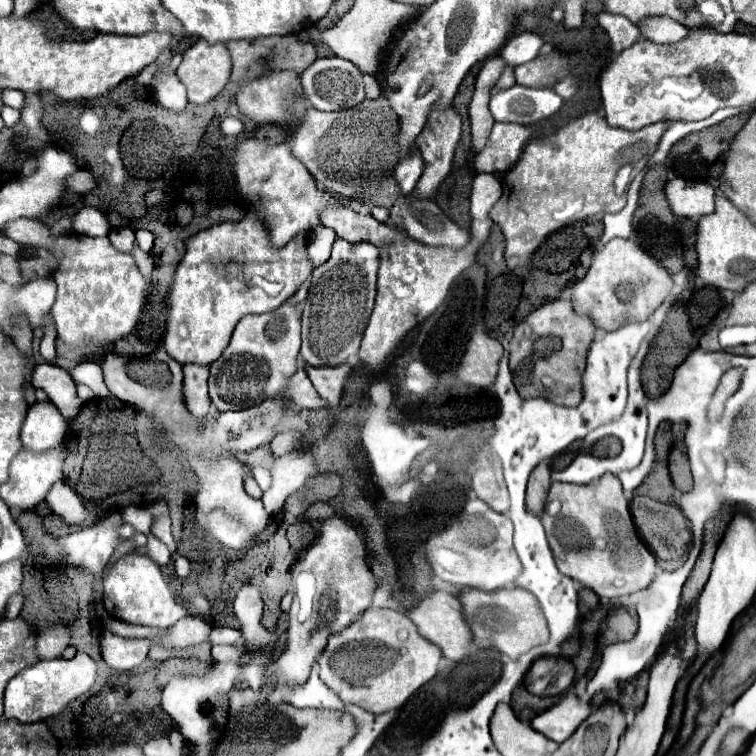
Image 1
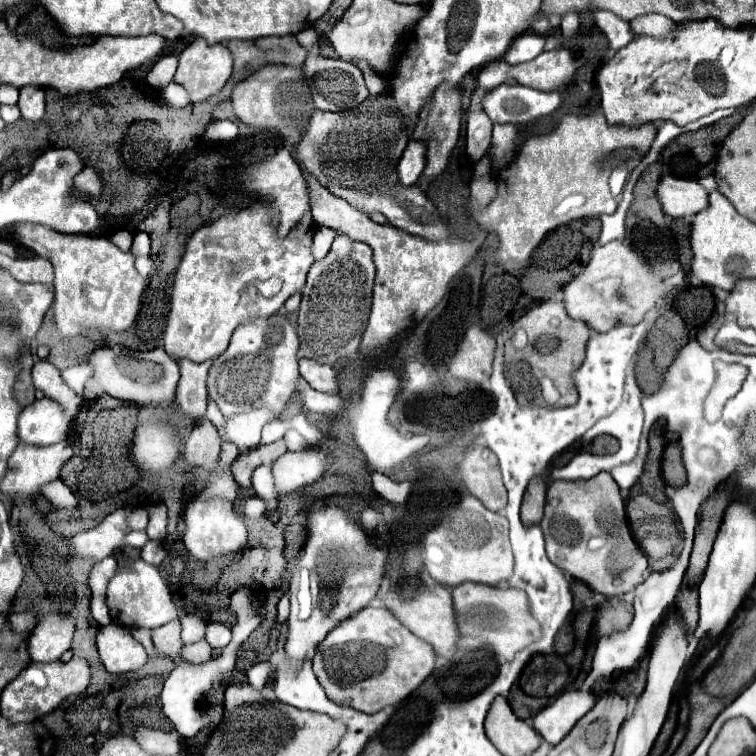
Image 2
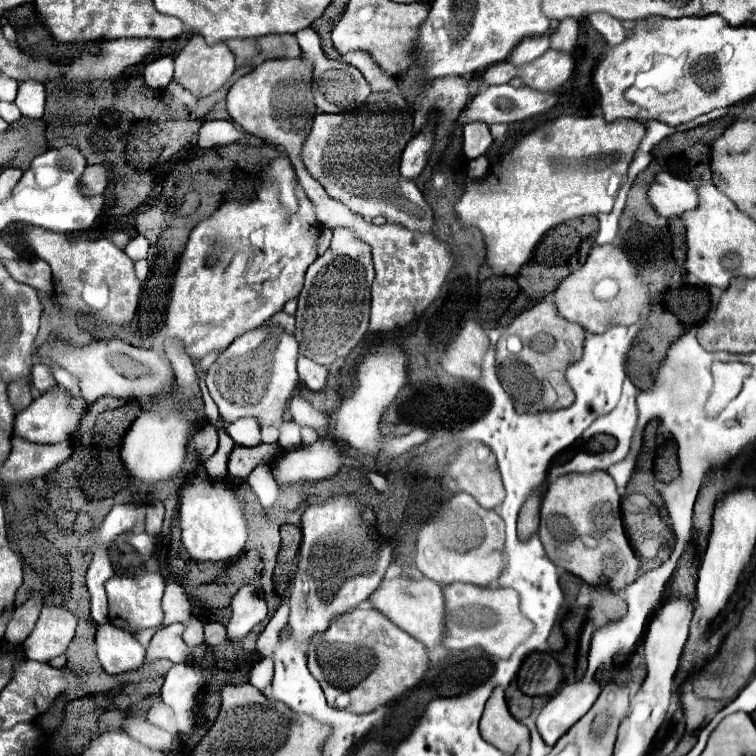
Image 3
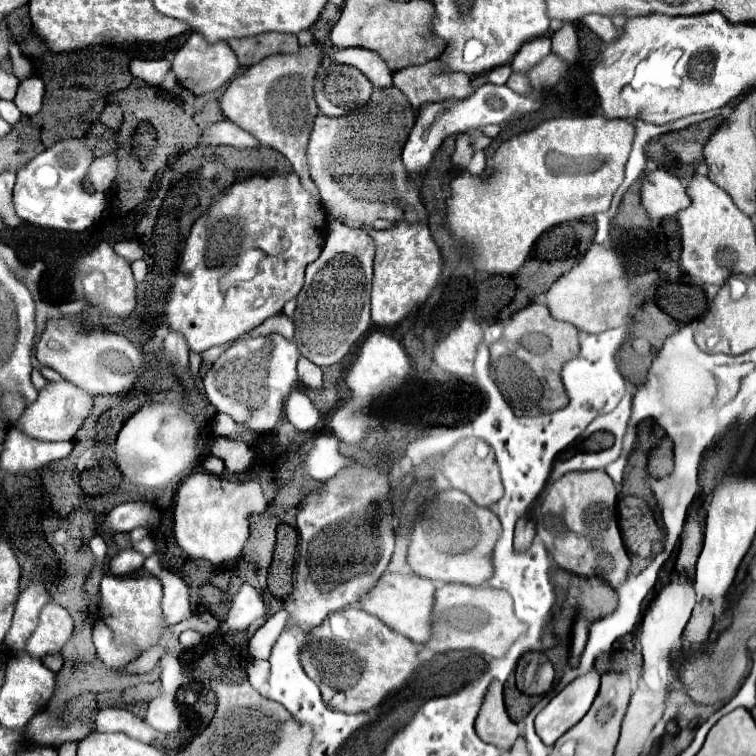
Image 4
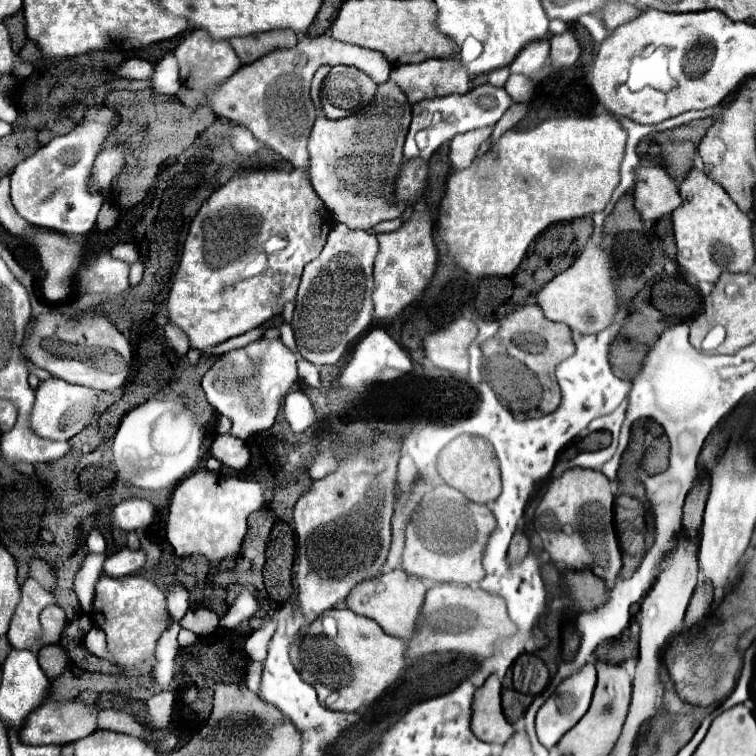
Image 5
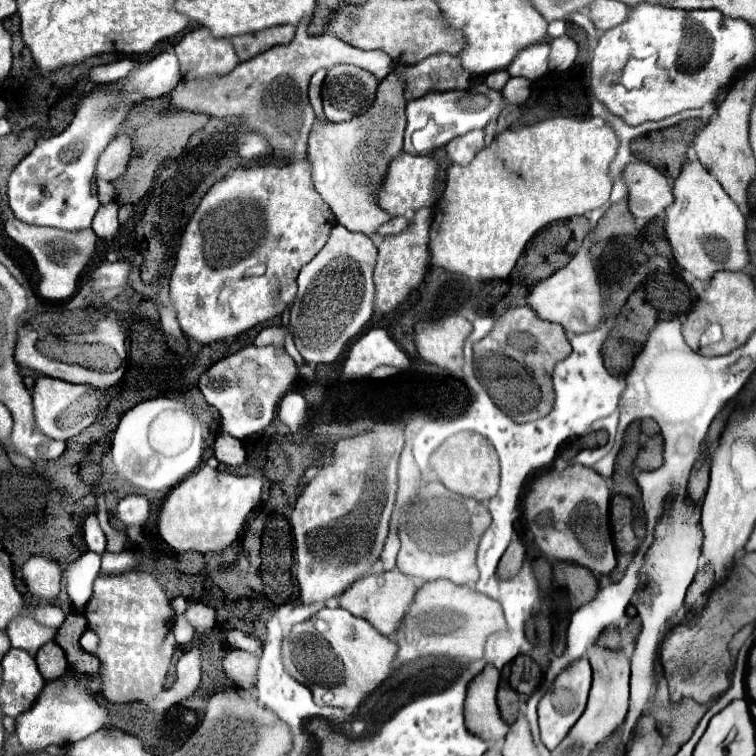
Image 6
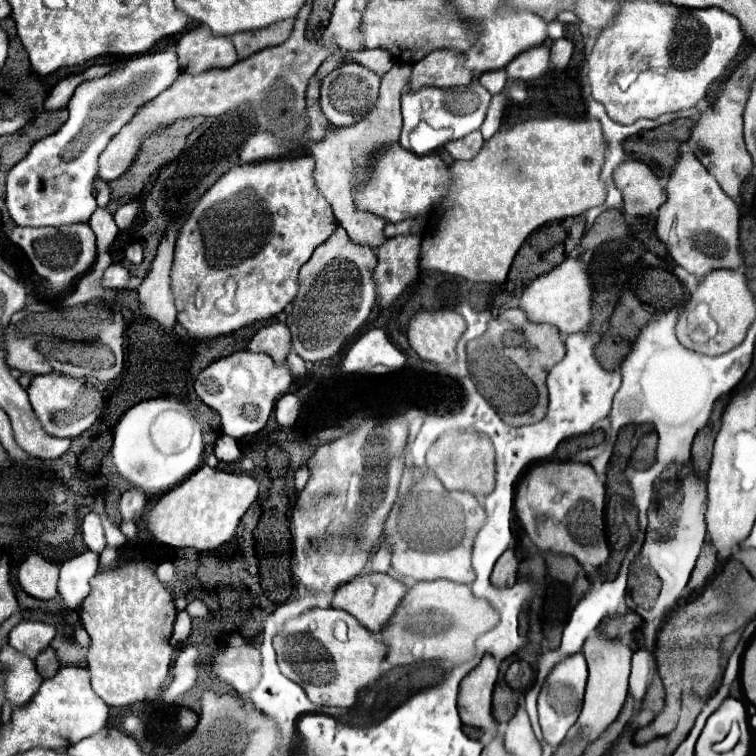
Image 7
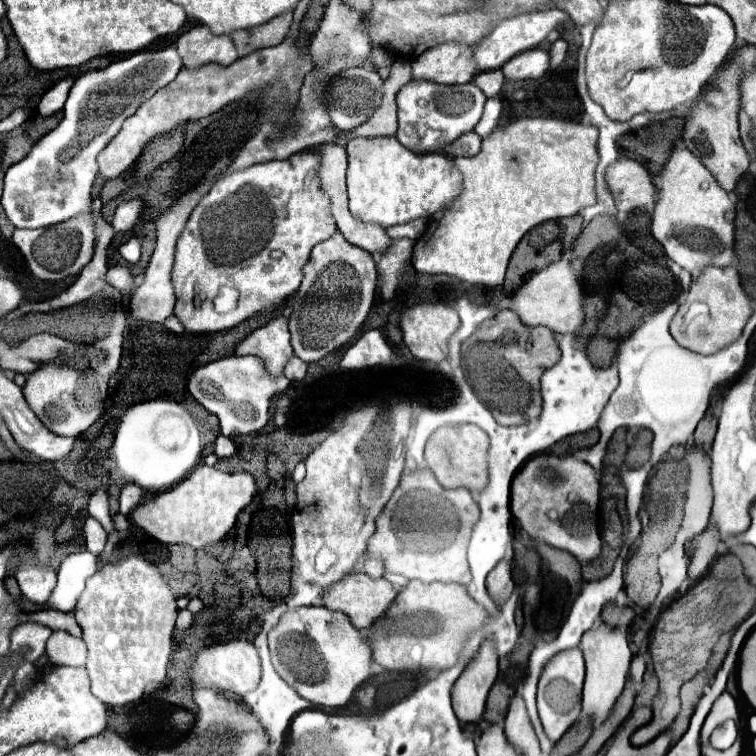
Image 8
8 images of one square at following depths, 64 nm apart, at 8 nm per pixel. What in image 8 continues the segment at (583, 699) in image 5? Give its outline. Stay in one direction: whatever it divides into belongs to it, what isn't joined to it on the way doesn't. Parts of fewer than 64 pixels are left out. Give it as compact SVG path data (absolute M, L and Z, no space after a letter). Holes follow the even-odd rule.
M580 648L562 650L546 662L538 682L538 714L544 732L552 742L560 740L560 736L578 720L582 704L582 682L584 682L584 658Z

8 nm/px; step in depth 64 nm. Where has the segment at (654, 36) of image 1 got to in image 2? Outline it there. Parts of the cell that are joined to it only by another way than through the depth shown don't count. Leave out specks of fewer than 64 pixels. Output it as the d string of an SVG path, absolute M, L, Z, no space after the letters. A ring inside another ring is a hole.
M648 14L630 22L630 28L634 30L634 34L648 34L648 36L658 36L658 38L666 36L672 26L674 22L660 14Z

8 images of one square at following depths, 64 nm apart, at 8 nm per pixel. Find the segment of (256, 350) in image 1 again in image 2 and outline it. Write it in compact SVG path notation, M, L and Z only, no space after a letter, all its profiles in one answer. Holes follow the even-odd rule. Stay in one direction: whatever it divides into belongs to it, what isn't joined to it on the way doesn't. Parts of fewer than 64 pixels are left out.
M286 310L278 314L240 326L226 352L214 358L208 372L208 394L218 404L220 412L230 418L258 408L268 408L280 416L286 402L292 398L298 380L298 336L294 326L286 320ZM266 334L266 336L264 336ZM266 346L266 350L264 350ZM268 390L268 394L266 394Z

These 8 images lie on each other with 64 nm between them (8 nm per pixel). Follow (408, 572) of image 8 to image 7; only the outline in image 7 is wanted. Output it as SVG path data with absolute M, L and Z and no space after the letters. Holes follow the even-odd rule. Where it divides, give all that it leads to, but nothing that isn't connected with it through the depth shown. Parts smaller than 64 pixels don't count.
M418 480L408 494L394 502L384 523L383 535L392 550L394 574L408 578L406 586L419 581L452 580L460 584L474 582L470 564L472 540L484 524L484 508L470 492L448 492L436 480Z

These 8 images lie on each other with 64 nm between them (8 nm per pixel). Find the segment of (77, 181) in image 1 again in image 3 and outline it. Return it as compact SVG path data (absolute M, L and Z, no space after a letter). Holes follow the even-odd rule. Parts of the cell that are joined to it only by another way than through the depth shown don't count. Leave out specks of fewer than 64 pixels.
M92 164L86 166L82 182L90 188L92 194L102 194L110 184L110 168L106 164Z

